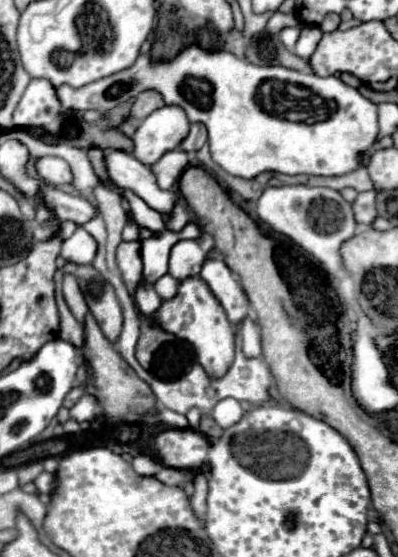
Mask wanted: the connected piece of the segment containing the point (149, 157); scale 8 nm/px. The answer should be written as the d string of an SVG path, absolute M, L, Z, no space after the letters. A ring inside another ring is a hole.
M162 106L146 116L138 130L132 134L134 140L134 156L144 164L154 164L168 150L178 148L178 144L186 138L190 122L182 108L178 106Z

